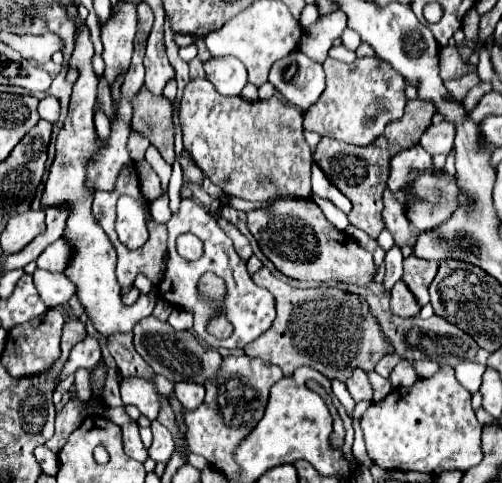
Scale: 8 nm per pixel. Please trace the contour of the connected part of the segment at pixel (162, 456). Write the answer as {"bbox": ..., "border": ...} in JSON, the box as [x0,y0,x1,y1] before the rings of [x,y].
{"bbox":[149,419,175,463],"border":[[[157,419],[151,421],[151,431],[153,431],[153,445],[149,447],[149,457],[153,457],[155,461],[167,463],[171,453],[173,453],[173,449],[175,449],[173,437],[171,437],[169,429],[163,427]]]}

